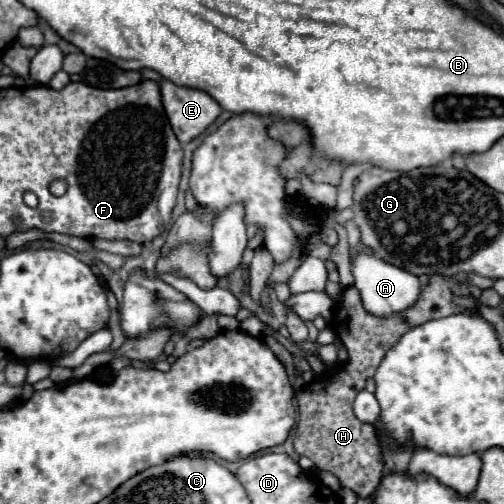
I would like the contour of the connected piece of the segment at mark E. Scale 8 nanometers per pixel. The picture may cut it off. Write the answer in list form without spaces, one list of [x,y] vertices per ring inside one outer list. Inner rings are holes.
[[[162,80],[160,90],[172,130],[182,144],[200,136],[222,112],[220,104],[204,90],[178,86],[170,80]]]

